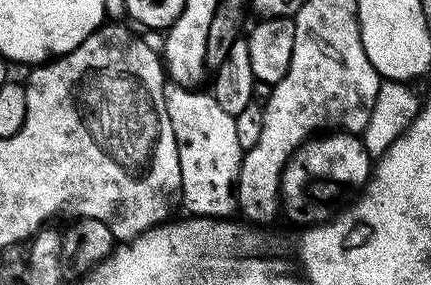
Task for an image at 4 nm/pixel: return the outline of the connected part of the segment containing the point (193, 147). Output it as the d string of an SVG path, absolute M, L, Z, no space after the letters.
M166 85L165 103L171 128L175 131L175 144L179 148L179 172L181 173L180 201L190 215L198 218L228 219L229 213L237 210L237 177L241 172L243 151L235 132L235 117L223 112L212 93L197 94L194 89L185 86Z

